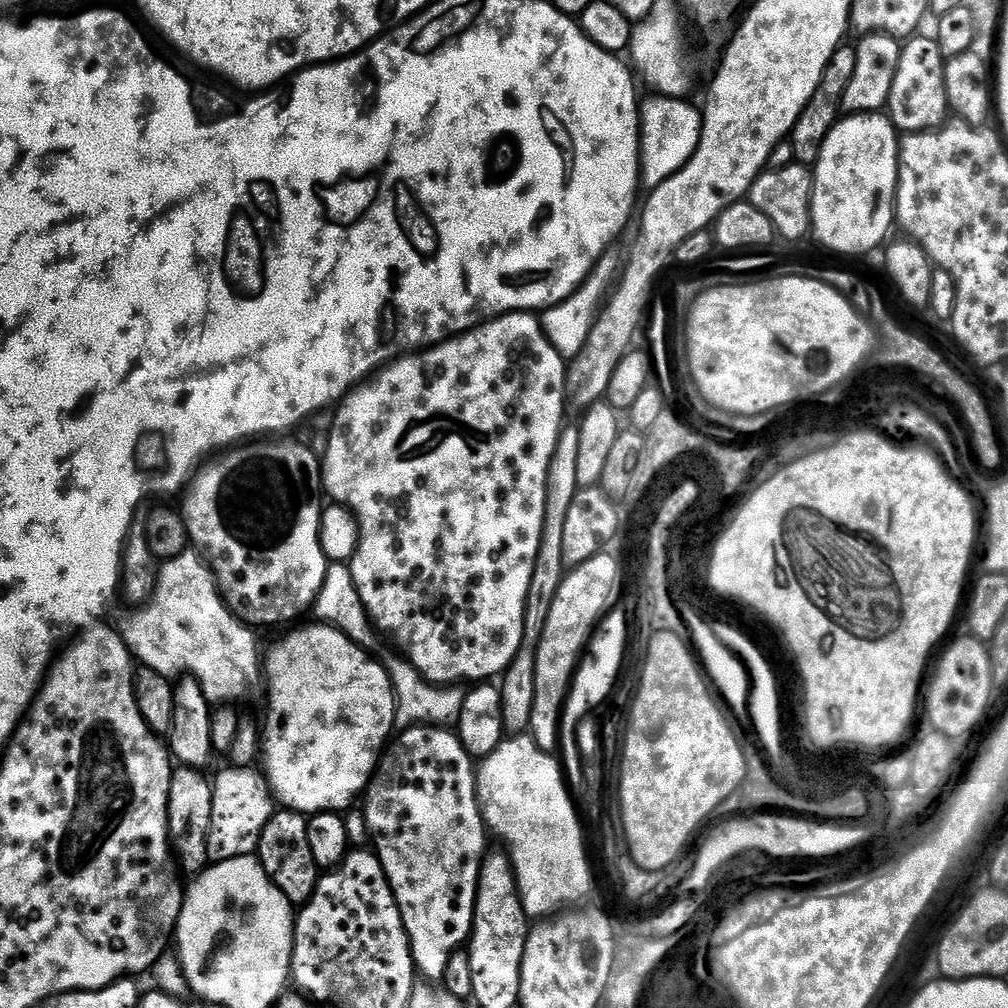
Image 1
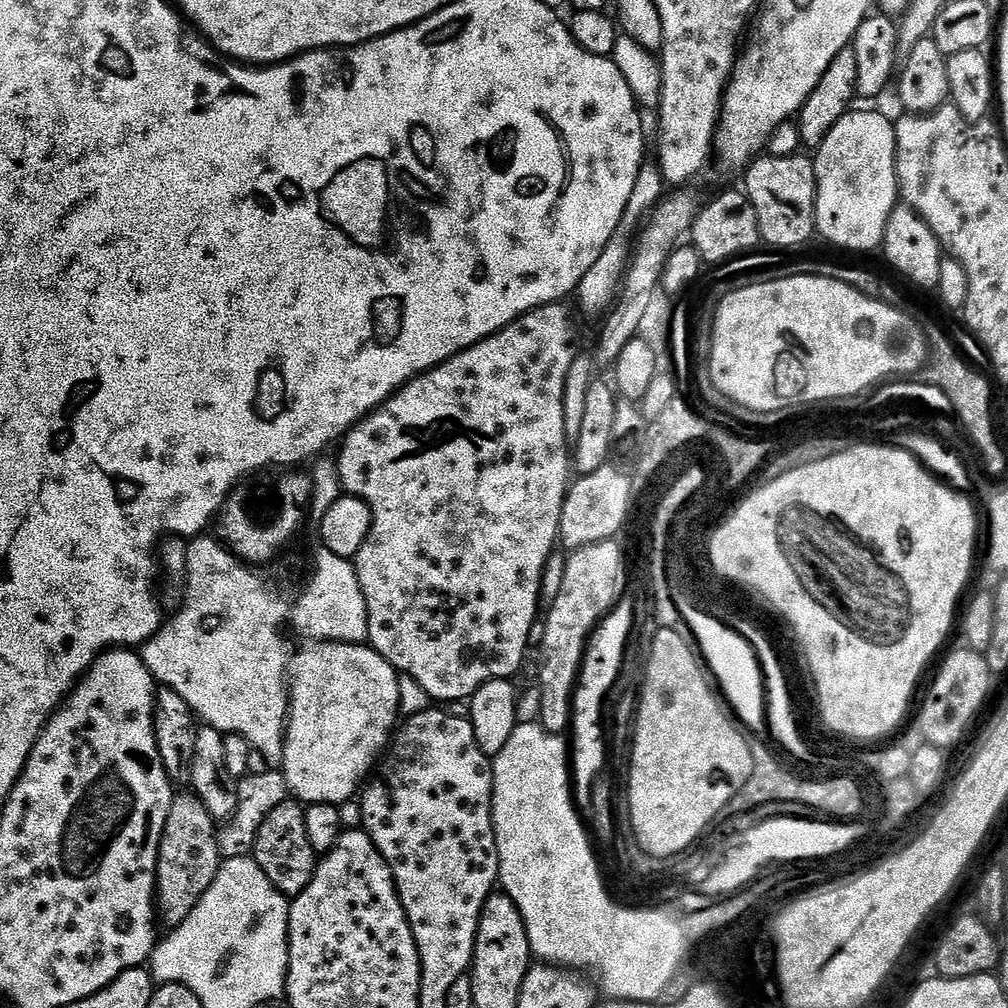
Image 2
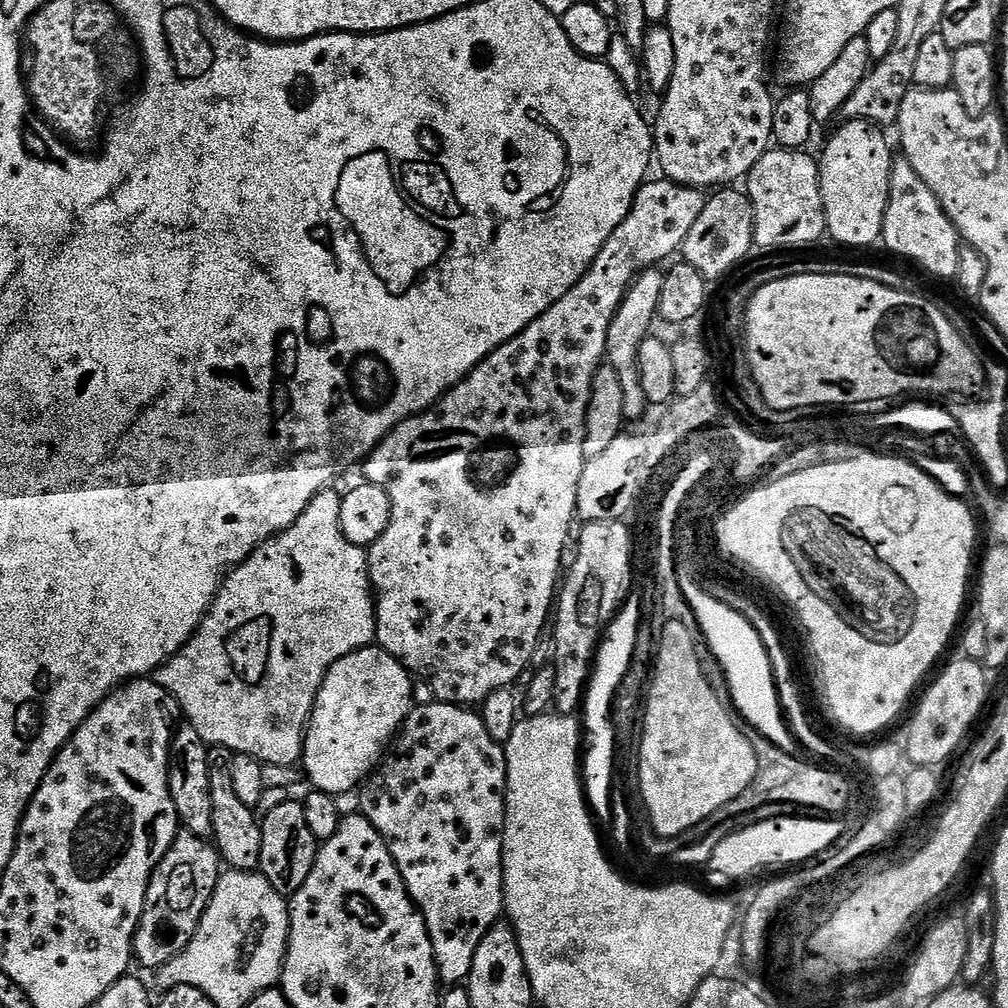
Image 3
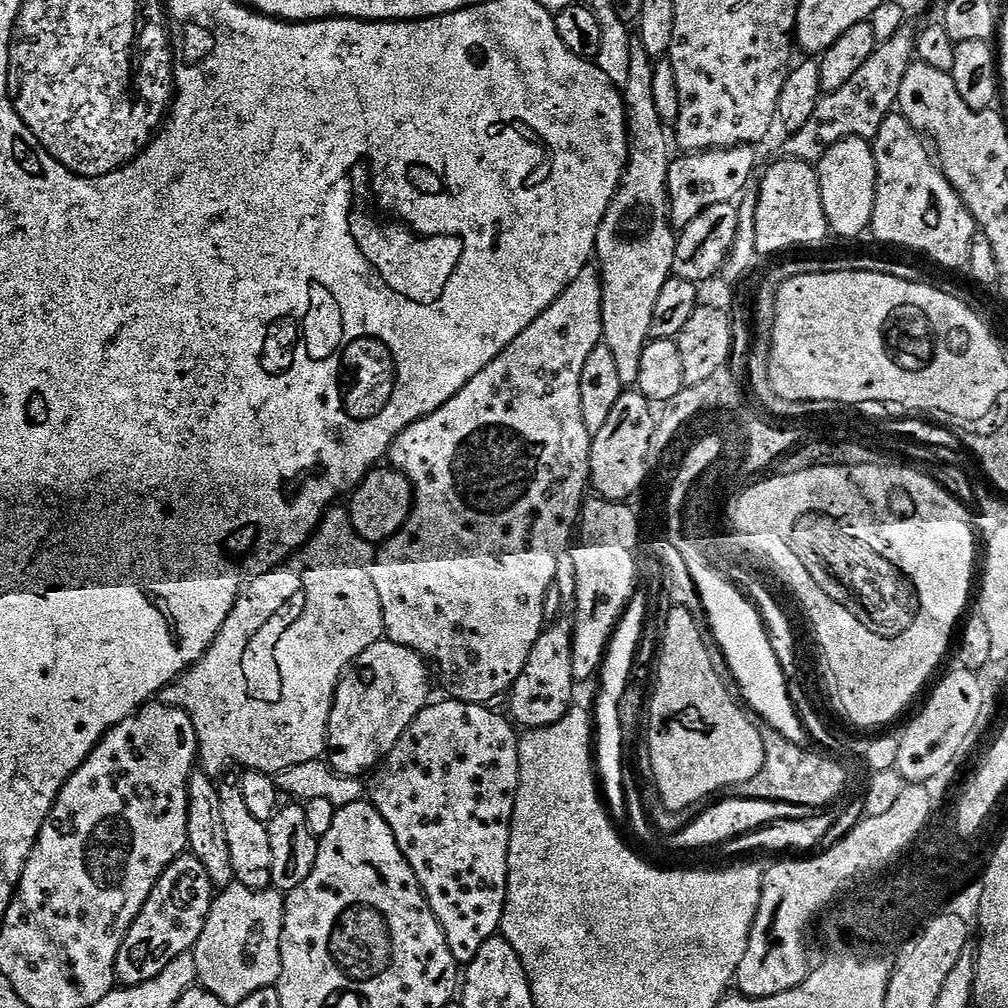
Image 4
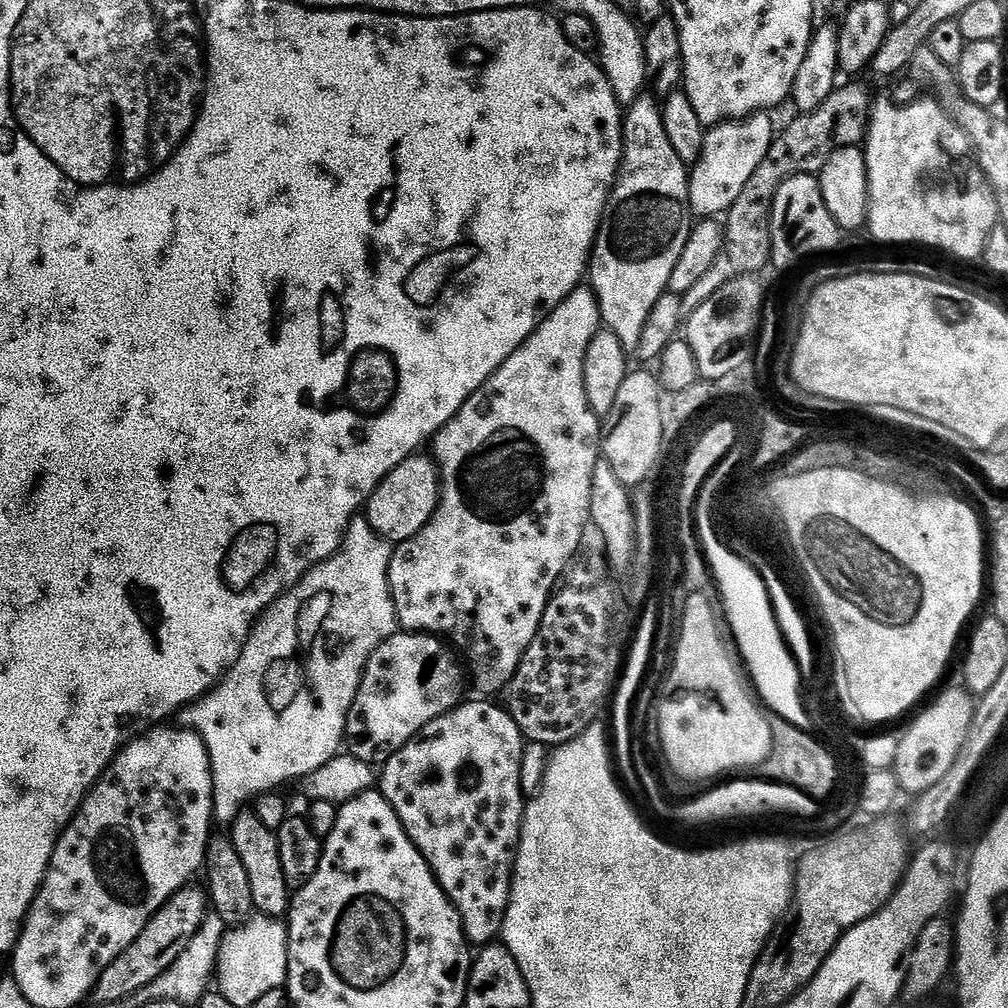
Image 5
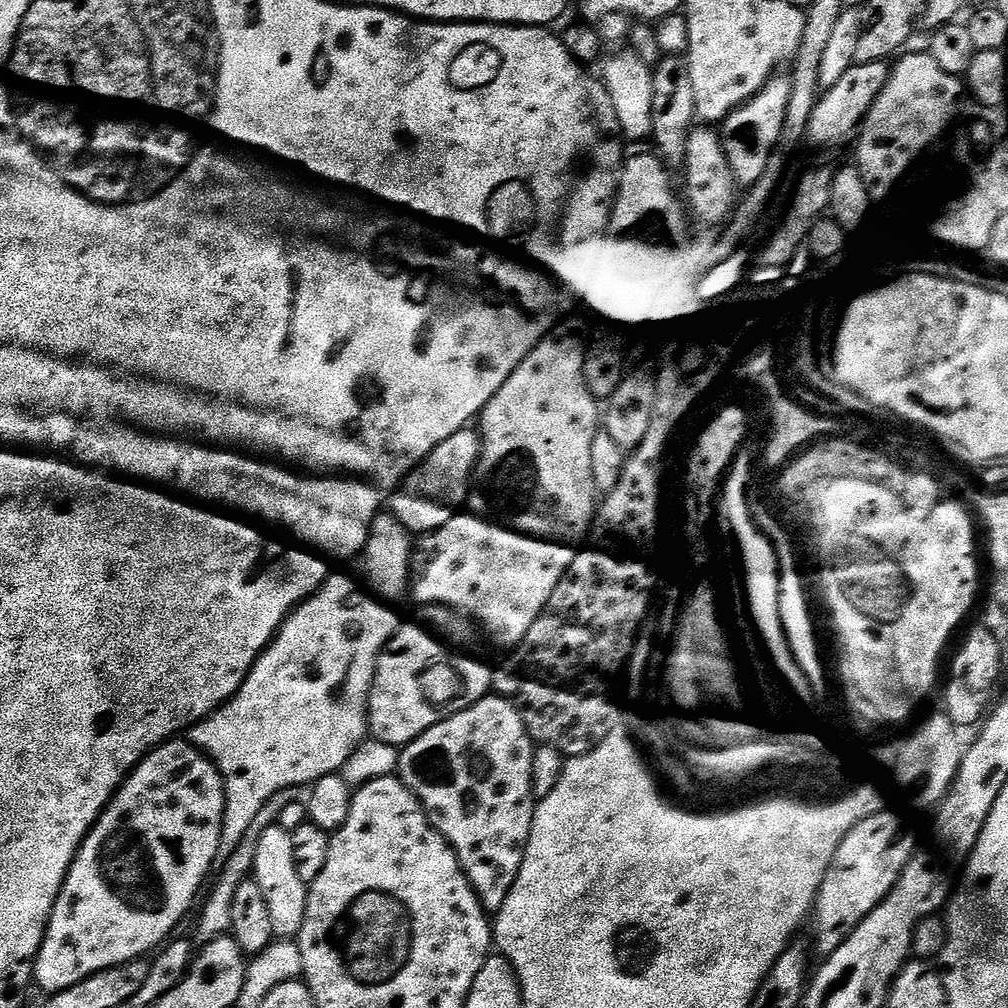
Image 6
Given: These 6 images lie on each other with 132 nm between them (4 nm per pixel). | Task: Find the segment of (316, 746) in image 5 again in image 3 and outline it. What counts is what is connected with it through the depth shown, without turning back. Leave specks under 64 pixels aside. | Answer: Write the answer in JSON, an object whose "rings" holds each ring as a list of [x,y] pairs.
{"rings":[[[335,487],[323,488],[316,497],[302,510],[302,514],[292,525],[273,536],[266,544],[252,551],[240,564],[229,571],[228,575],[220,583],[220,592],[214,598],[214,602],[208,608],[207,614],[200,620],[196,627],[196,633],[190,637],[180,652],[175,652],[168,658],[162,667],[157,668],[154,679],[157,684],[164,687],[165,693],[172,696],[180,703],[180,708],[185,712],[187,723],[202,734],[202,738],[208,745],[218,748],[227,748],[229,753],[242,756],[252,756],[261,764],[286,764],[295,765],[304,754],[304,733],[308,727],[308,720],[312,717],[312,707],[316,701],[318,690],[322,686],[324,676],[330,670],[338,658],[342,658],[350,651],[348,644],[348,616],[375,617],[376,606],[374,603],[374,589],[368,574],[368,557],[365,549],[350,543],[342,534],[342,502],[341,493],[335,492]]]}

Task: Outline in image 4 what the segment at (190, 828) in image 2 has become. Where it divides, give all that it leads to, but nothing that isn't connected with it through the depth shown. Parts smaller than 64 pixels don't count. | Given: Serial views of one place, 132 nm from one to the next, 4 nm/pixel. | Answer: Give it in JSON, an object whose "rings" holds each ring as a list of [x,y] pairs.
{"rings":[[[190,854],[177,858],[160,875],[146,906],[130,926],[128,937],[116,959],[115,979],[123,987],[133,988],[142,982],[150,982],[150,978],[158,978],[158,974],[162,974],[170,962],[189,955],[200,940],[213,899],[210,874],[206,874],[202,862]]]}

